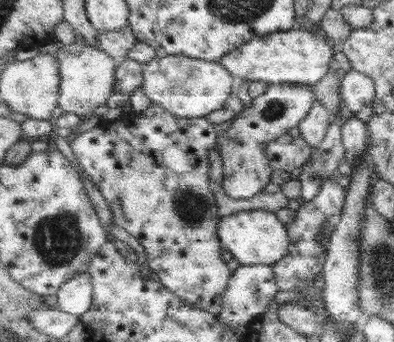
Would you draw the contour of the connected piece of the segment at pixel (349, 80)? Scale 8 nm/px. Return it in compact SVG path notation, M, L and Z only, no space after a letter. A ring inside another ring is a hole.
M353 68L347 72L341 82L341 98L353 114L363 108L373 107L376 94L372 78Z

